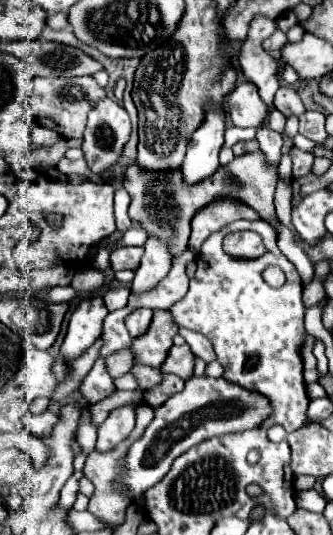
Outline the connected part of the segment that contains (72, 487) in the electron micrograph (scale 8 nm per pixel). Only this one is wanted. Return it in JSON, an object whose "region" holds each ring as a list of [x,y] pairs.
{"region":[[[80,470],[80,472],[74,472],[74,474],[68,478],[68,482],[64,484],[64,488],[62,488],[62,492],[60,492],[58,504],[62,504],[64,508],[72,508],[72,506],[74,506],[76,496],[78,496],[78,482],[80,482],[82,476],[84,476],[84,472]]]}

